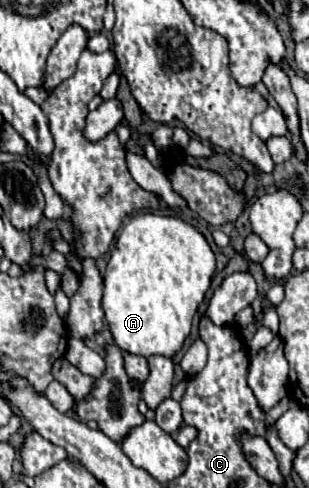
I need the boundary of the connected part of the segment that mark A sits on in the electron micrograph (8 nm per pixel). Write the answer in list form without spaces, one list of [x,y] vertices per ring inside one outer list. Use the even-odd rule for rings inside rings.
[[[156,213],[134,215],[122,227],[116,241],[116,249],[110,255],[104,273],[102,309],[114,343],[122,351],[128,351],[132,355],[174,357],[182,349],[184,339],[190,333],[192,317],[210,287],[214,269],[216,269],[214,253],[204,235],[196,231],[192,225],[184,223],[178,217],[166,217]]]

